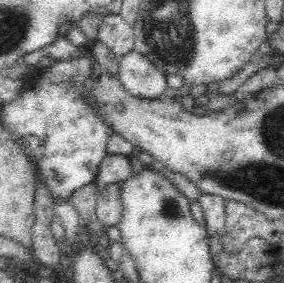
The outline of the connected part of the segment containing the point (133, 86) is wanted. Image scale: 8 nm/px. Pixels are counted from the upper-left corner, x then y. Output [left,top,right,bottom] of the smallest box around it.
[119,50,167,99]

